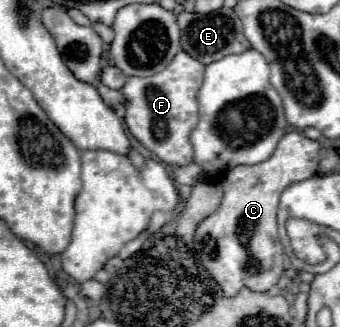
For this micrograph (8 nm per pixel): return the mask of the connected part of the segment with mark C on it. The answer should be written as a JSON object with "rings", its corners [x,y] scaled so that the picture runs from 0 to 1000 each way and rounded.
{"rings":[[[856,401],[821,437],[809,468],[756,505],[703,505],[662,529],[662,596],[632,651],[597,670],[574,706],[574,768],[597,817],[650,872],[668,908],[703,896],[721,872],[738,890],[791,890],[832,835],[832,749],[815,719],[815,627],[826,584],[932,529],[938,431]]]}

